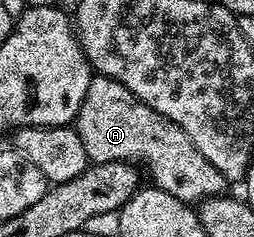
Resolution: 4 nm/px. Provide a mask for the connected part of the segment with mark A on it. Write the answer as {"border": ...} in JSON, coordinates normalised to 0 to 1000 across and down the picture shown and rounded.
{"border":[[[398,321],[358,325],[354,367],[331,405],[331,439],[315,439],[315,473],[299,502],[299,544],[315,591],[331,608],[331,641],[350,658],[358,688],[374,684],[508,684],[539,692],[591,730],[591,751],[618,797],[661,810],[693,827],[693,844],[736,861],[776,861],[799,835],[850,835],[894,797],[898,772],[886,743],[866,730],[846,700],[756,608],[740,557],[709,540],[669,498],[638,481],[618,481],[583,439],[567,439],[488,354],[472,354],[449,329],[409,329]]]}

